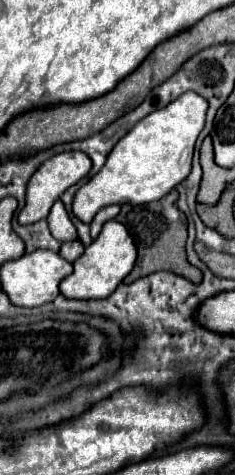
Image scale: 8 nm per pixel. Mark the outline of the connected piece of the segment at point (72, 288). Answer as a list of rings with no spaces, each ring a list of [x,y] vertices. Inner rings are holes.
[[[109,220],[101,234],[93,240],[91,246],[85,248],[85,254],[73,264],[73,274],[69,274],[61,288],[61,294],[65,298],[79,298],[79,300],[91,300],[91,298],[105,298],[111,296],[113,290],[121,284],[121,280],[133,270],[137,260],[137,246],[131,238],[131,234],[127,232],[127,228],[117,222],[117,220]]]

